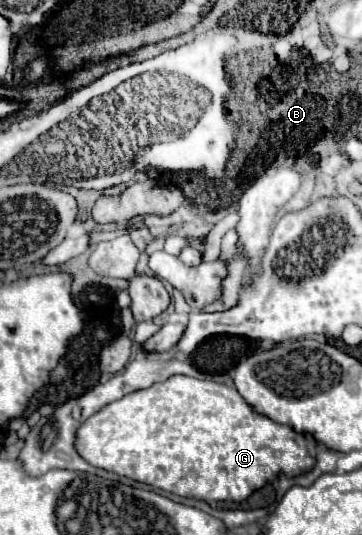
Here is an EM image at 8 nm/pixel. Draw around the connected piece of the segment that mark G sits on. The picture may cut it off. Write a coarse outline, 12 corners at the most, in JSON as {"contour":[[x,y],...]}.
{"contour":[[172,375],[78,427],[94,467],[206,503],[310,471],[316,441]]}

